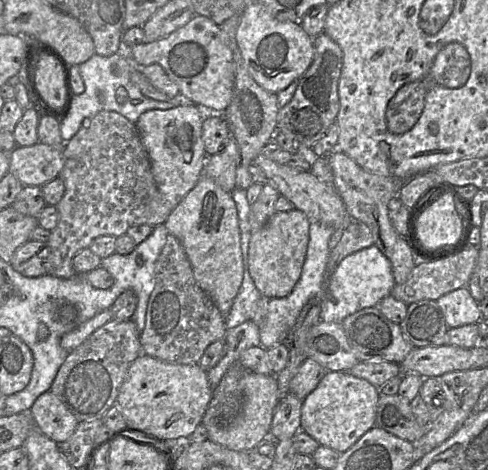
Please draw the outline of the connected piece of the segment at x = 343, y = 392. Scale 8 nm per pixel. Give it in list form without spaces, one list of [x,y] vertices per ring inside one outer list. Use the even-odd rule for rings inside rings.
[[[327,371],[317,387],[302,400],[301,426],[320,445],[343,453],[375,426],[379,389],[347,371]]]

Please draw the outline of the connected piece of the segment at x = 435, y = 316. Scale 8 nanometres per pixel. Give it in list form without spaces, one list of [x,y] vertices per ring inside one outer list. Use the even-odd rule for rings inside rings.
[[[436,300],[409,304],[406,316],[399,325],[404,338],[415,348],[449,345],[449,327]]]

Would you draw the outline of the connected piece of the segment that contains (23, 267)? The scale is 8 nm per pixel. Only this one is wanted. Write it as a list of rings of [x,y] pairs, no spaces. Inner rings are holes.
[[[29,240],[14,253],[11,266],[26,277],[38,277],[49,273],[50,250],[47,243]]]

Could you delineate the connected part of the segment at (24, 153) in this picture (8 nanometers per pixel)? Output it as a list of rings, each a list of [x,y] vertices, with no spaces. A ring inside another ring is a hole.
[[[36,143],[16,146],[10,153],[9,172],[23,186],[42,187],[60,175],[64,167],[63,146]]]

